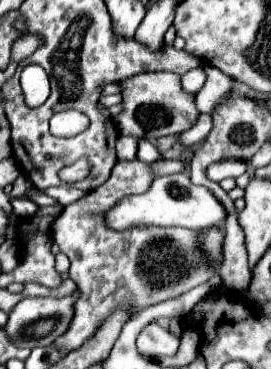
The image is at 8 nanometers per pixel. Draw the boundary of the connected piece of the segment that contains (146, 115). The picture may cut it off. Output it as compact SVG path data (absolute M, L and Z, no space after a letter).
M144 72L140 76L132 76L132 80L124 80L122 88L124 110L120 114L120 134L130 134L146 140L168 134L182 134L190 130L200 116L194 94L184 92L180 86L180 76L172 72Z

